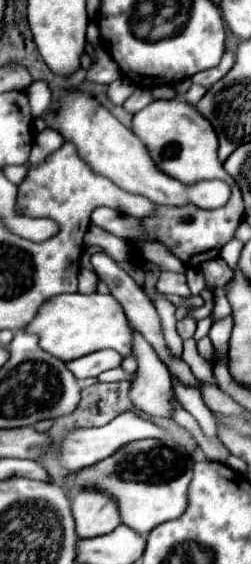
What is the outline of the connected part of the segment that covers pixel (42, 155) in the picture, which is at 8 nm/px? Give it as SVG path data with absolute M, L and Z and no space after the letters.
M47 130L35 136L35 144L31 150L31 164L43 164L47 160L47 156L51 156L59 146L63 146L63 136L55 130Z

